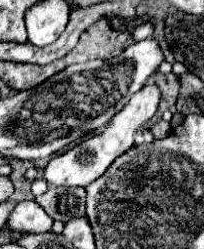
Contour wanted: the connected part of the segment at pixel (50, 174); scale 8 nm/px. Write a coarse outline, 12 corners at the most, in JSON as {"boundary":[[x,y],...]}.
{"boundary":[[146,84],[108,126],[44,170],[48,184],[88,186],[134,146],[158,110]]}

